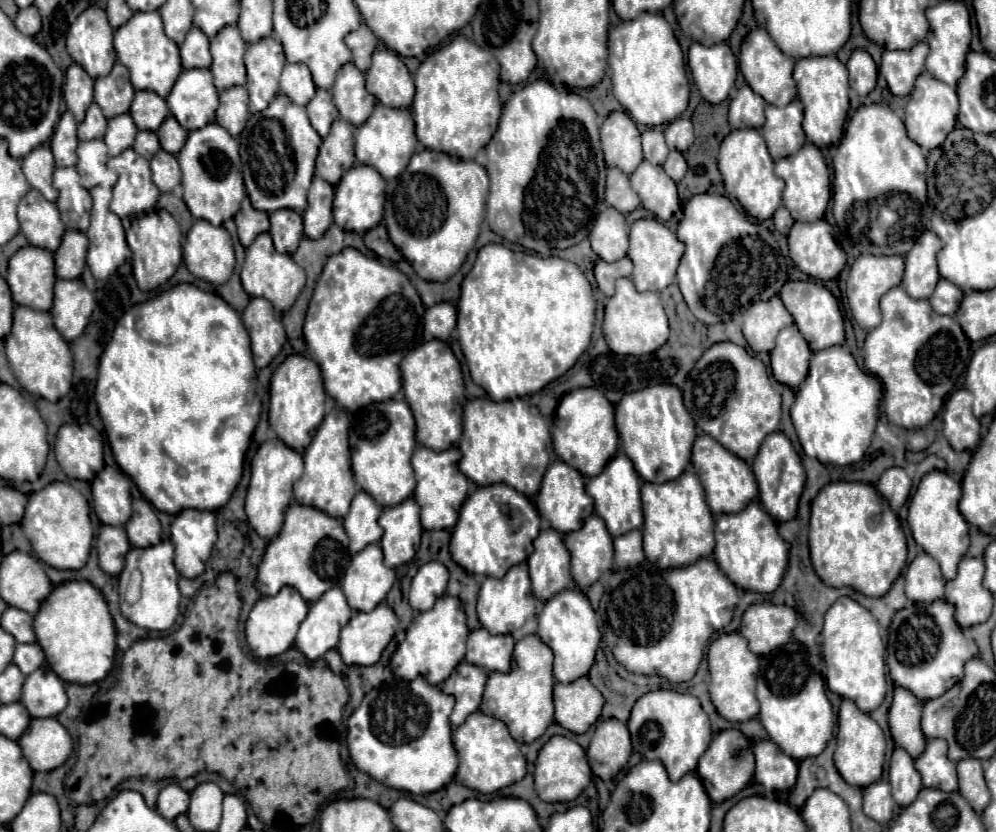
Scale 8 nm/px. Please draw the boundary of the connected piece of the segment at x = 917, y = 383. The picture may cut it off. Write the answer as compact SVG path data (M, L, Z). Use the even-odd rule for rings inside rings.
M893 287L881 297L881 313L881 325L867 333L863 345L865 367L883 383L889 421L903 429L925 427L941 411L959 371L971 359L969 339L953 317L937 315L927 299L909 299L901 287Z

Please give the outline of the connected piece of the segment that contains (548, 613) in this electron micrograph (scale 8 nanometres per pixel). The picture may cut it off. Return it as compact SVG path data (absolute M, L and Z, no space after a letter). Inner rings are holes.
M567 589L553 599L545 601L543 611L539 613L539 631L537 635L541 637L543 643L547 643L553 649L555 663L553 663L553 675L561 683L573 683L573 679L579 679L581 675L587 675L593 661L595 653L601 643L601 631L597 625L597 615L579 589Z

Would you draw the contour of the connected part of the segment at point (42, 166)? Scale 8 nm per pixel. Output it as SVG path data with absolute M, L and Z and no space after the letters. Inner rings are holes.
M47 143L33 149L27 157L23 157L21 167L23 167L23 175L27 177L27 181L33 189L41 191L41 195L45 195L45 199L49 199L49 201L57 199L57 189L53 189L53 185L51 185L55 163L53 163L51 147Z

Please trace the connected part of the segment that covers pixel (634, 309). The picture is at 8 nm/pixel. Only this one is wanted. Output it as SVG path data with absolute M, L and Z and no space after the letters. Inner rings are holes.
M617 279L615 295L605 303L603 335L617 355L647 355L657 351L669 339L667 315L661 305L659 293L639 293L631 279Z

